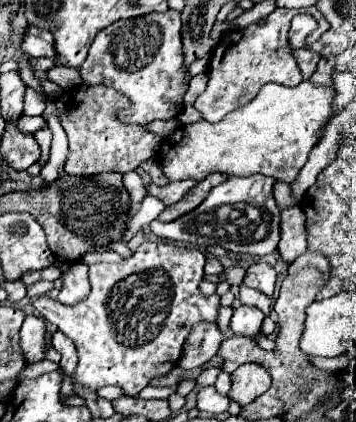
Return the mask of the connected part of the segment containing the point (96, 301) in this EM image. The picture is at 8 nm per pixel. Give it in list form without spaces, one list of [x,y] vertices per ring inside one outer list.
[[[147,241],[121,263],[89,265],[91,293],[85,301],[67,307],[53,297],[39,297],[33,303],[37,305],[39,315],[57,325],[59,331],[63,331],[75,343],[79,363],[73,371],[73,381],[91,391],[97,391],[105,385],[117,385],[125,391],[125,395],[137,397],[137,393],[147,387],[153,377],[169,373],[181,357],[183,343],[187,333],[191,333],[191,327],[195,327],[195,323],[217,323],[219,317],[221,297],[203,297],[199,291],[205,261],[207,257],[199,249],[189,249],[165,241]]]

